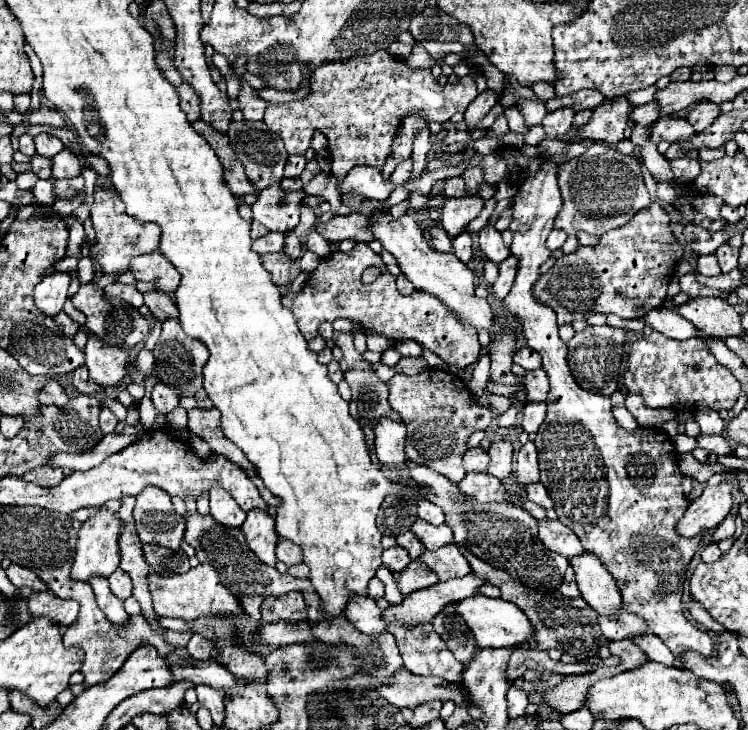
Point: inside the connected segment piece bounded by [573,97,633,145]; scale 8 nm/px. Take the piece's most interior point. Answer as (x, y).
(608, 123)

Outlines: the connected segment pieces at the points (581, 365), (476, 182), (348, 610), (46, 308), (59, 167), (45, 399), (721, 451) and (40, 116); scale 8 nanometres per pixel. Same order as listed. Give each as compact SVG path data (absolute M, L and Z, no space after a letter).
M589 325L585 331L575 333L575 337L567 343L569 347L567 363L571 367L575 381L585 391L593 391L599 395L615 393L619 389L619 373L621 373L625 341L627 341L627 331L609 325Z
M469 167L461 177L467 183L467 195L473 195L473 193L477 193L477 187L481 187L481 183L483 183L483 169L481 167Z
M353 595L353 599L349 599L349 607L345 607L345 617L361 633L375 635L385 631L385 623L381 621L381 609L375 605L375 599L371 597Z
M49 273L43 277L41 283L35 287L35 305L41 313L53 317L63 309L63 303L67 299L67 289L69 289L71 277L67 273Z
M63 149L53 157L53 179L71 179L81 175L81 163L75 153Z
M55 379L47 383L47 387L43 387L41 391L41 403L43 405L65 405L69 401L69 395L65 391L65 387L61 387Z
M699 435L697 437L697 447L707 449L715 455L729 455L731 453L731 445L723 435Z
M37 111L31 115L33 125L51 125L51 127L65 127L63 117L57 111Z

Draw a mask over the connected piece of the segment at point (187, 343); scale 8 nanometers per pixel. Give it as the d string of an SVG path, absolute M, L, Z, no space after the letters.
M165 321L163 333L159 337L157 347L153 349L155 355L155 377L161 383L169 383L173 387L181 387L181 397L193 397L197 391L203 389L201 385L201 369L207 363L205 345L199 339L191 339L181 331L179 321Z

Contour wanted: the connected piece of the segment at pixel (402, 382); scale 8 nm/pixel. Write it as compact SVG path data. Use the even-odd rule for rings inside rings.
M429 369L413 377L397 373L387 381L387 387L389 405L401 415L407 427L407 461L433 467L433 471L445 475L453 483L461 481L467 473L461 463L461 457L467 451L465 441L473 431L491 425L491 405L477 403L459 377L441 369Z

